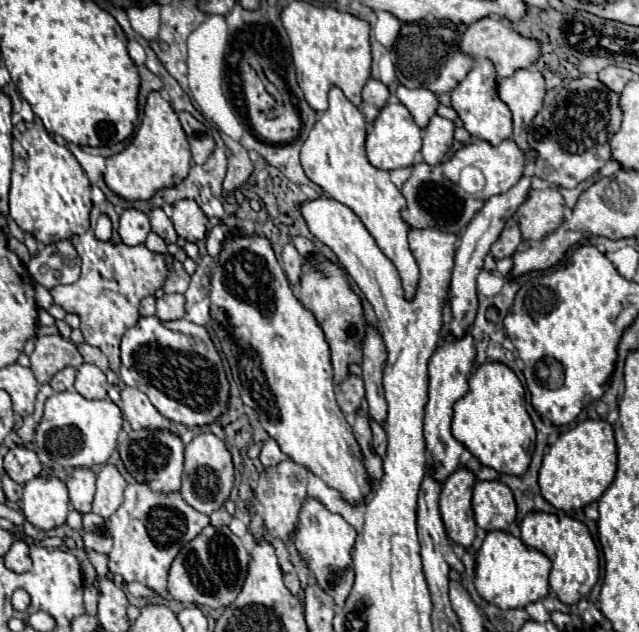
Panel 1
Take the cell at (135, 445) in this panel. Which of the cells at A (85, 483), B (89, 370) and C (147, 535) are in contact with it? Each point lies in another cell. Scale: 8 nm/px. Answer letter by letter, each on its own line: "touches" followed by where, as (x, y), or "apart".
A: apart
B: apart
C: touches (153, 489)

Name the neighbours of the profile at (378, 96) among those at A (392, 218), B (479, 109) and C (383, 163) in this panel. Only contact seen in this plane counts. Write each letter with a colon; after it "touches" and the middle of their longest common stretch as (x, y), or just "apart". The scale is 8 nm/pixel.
A: touches (364, 116)
B: apart
C: touches (379, 112)

